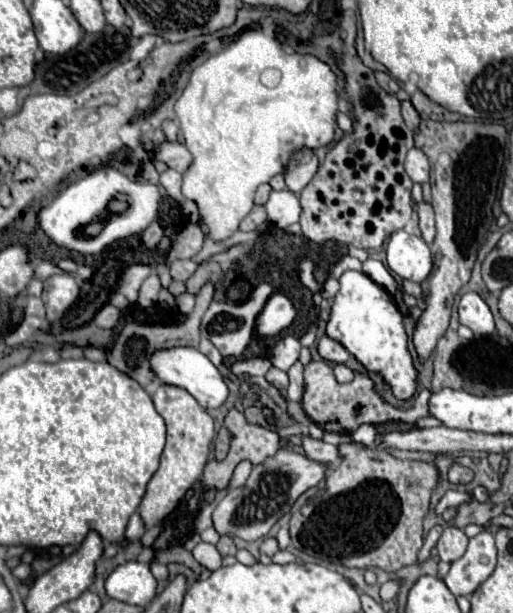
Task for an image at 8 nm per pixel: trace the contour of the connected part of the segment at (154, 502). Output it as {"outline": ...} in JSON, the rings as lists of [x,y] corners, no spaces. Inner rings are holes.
{"outline":[[[160,383],[156,393],[152,395],[156,411],[166,421],[166,447],[160,457],[160,467],[152,475],[152,479],[146,485],[146,493],[140,501],[138,513],[142,515],[146,527],[152,527],[154,523],[162,521],[170,511],[176,511],[182,503],[186,491],[200,479],[204,465],[208,463],[210,443],[214,439],[214,419],[198,405],[198,401],[182,387]]]}

